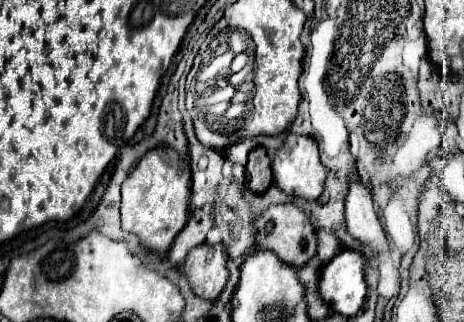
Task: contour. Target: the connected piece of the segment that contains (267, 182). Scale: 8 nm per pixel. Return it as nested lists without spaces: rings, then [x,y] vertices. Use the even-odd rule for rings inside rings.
[[[264,147],[252,149],[248,163],[246,163],[246,175],[248,175],[248,189],[252,193],[264,193],[272,185],[272,169],[270,159],[264,151]]]

